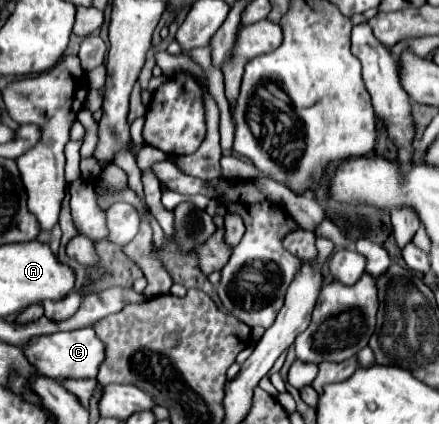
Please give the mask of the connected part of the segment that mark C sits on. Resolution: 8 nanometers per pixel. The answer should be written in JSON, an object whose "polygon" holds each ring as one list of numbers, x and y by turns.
{"polygon":[[80,328,72,332,56,332,50,336,40,336,24,346,24,354,32,366,36,366,44,376,50,378,74,378,74,380,96,380,100,364,106,358,106,346,98,340,94,328]]}

